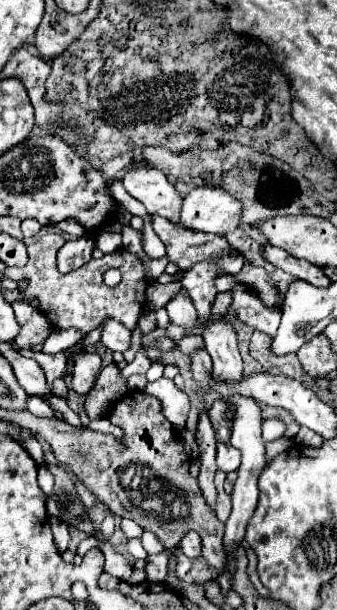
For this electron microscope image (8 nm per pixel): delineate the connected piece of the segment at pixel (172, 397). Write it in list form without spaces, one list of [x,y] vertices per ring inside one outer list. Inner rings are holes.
[[[162,377],[154,383],[148,383],[144,391],[162,401],[164,415],[176,429],[184,429],[184,423],[186,423],[186,417],[188,417],[188,411],[190,411],[190,399],[182,389],[178,389],[174,385],[172,379]]]

